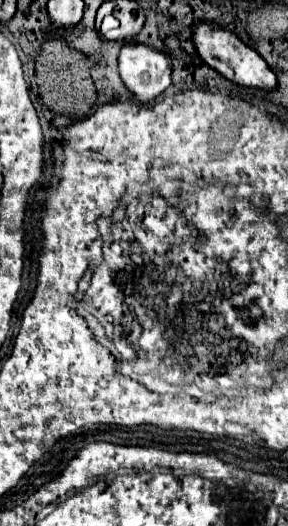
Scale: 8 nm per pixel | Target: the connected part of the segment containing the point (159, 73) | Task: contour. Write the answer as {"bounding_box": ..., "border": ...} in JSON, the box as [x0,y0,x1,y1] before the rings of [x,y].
{"bounding_box":[120,43,172,103],"border":[[[126,43],[120,51],[120,77],[140,103],[154,101],[168,85],[172,63],[166,53],[142,43]]]}

